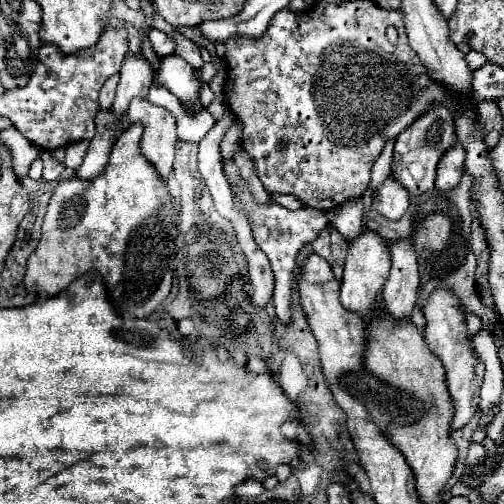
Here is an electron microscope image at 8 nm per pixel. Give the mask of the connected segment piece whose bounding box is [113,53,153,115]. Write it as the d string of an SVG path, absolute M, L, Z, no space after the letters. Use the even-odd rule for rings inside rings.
M141 53L129 55L121 67L121 81L117 87L113 111L121 115L127 111L129 101L133 97L147 97L151 81L153 81L153 69L149 67L149 63L145 63L145 57Z

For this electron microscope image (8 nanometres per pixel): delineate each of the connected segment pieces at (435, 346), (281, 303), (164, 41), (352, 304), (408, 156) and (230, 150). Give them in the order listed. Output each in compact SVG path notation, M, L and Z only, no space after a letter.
M433 291L433 295L429 295L423 307L423 313L427 319L425 341L429 349L441 357L443 367L447 371L447 387L455 403L451 429L455 429L457 425L467 425L471 417L479 411L479 387L483 383L485 365L477 357L477 351L471 343L471 335L467 333L467 327L465 327L465 313L461 311L461 299L457 299L453 291Z
M243 179L239 181L235 193L241 199L241 207L245 211L245 217L249 221L249 225L251 225L251 233L253 233L255 243L265 251L265 255L271 261L271 267L273 267L273 273L275 273L273 301L275 301L277 319L281 323L289 323L289 319L291 319L289 293L291 293L291 281L293 281L293 269L295 269L297 253L305 243L311 243L319 235L319 231L327 225L327 215L323 211L317 211L317 209L311 209L311 207L301 207L297 211L289 211L289 209L283 209L277 203L259 205L259 203L255 203L255 199L253 199L253 195L251 195L251 191L249 191L249 187Z
M151 29L151 31L149 31L149 39L151 39L153 49L155 49L159 55L171 55L171 53L175 53L175 39L169 37L167 33L157 31L157 29Z
M361 231L361 235L349 243L347 259L343 265L343 279L341 279L343 307L349 311L357 311L367 323L373 313L375 295L381 291L383 283L389 277L389 267L391 267L391 259L389 259L387 241L381 235L377 235L377 231Z
M433 107L433 111L427 111L425 115L417 117L409 129L405 129L395 143L395 153L393 153L393 167L391 175L401 181L401 185L409 191L411 199L433 189L435 187L435 169L441 159L441 155L457 143L455 135L455 125L453 125L453 115L447 107Z
M234 117L231 127L223 137L223 141L219 143L219 149L221 149L221 161L233 159L233 155L240 149L242 129L243 124L237 117Z

